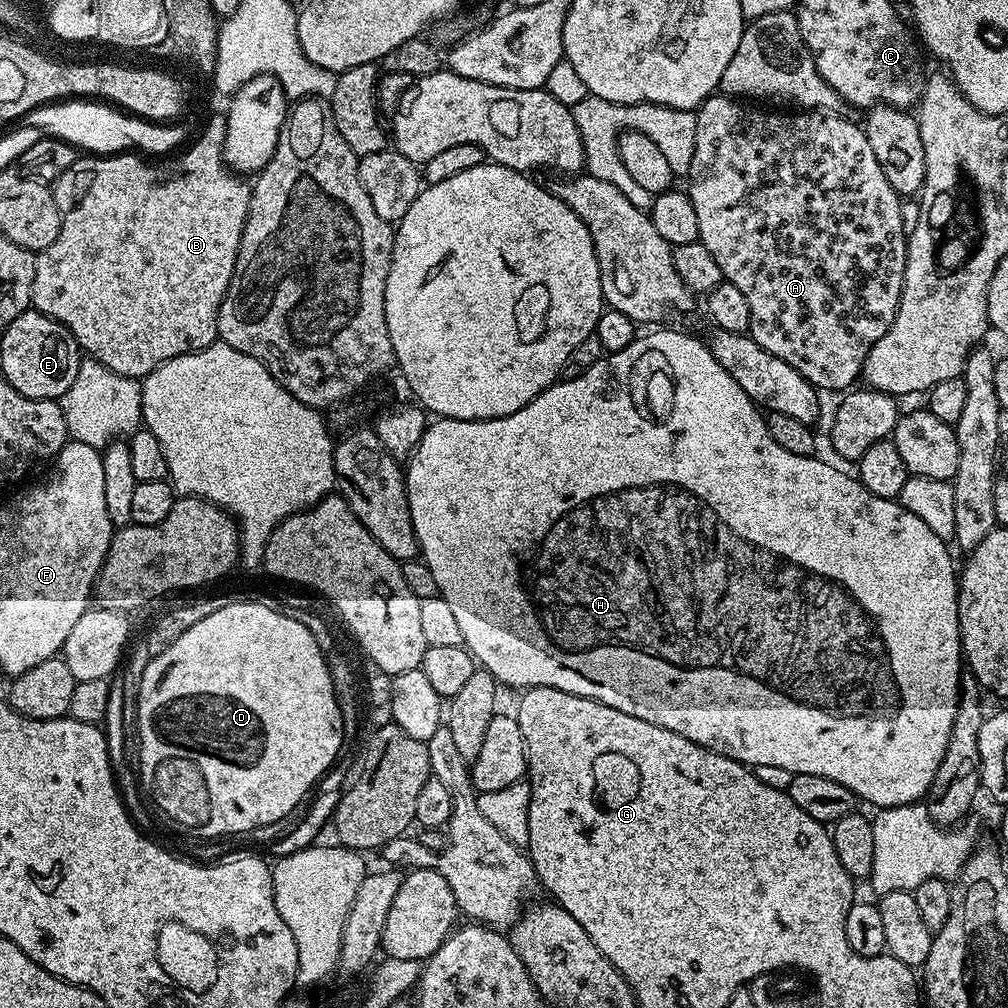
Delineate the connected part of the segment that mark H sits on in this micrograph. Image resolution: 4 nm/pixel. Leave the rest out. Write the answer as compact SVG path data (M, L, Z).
M661 327L652 330L649 336L641 335L626 350L609 352L590 370L581 376L561 379L552 383L542 394L538 394L522 410L509 416L499 416L493 420L446 420L436 418L425 427L418 446L406 461L404 474L404 491L408 494L410 518L414 522L414 534L420 543L420 556L426 566L434 574L434 582L438 582L438 593L452 607L456 615L458 627L462 630L464 647L472 653L479 667L488 671L501 684L512 688L527 690L538 686L550 686L558 690L566 690L566 694L578 694L591 700L602 702L606 706L614 706L616 713L630 714L630 718L642 718L646 722L654 722L654 726L662 726L666 730L674 730L674 734L682 734L682 738L690 738L703 748L722 754L739 764L749 766L783 766L794 774L818 774L822 778L834 778L834 782L842 782L846 790L856 795L857 801L873 804L873 809L893 808L903 804L915 804L923 801L928 795L928 787L934 782L934 774L938 774L938 766L942 762L942 754L946 754L946 740L950 738L950 730L954 726L954 714L960 701L960 677L962 675L962 649L960 646L960 623L958 622L958 568L952 565L952 556L948 553L949 545L922 518L910 514L896 500L878 498L870 494L860 485L855 475L847 476L840 468L827 464L824 460L816 460L815 455L799 456L790 454L790 450L782 450L774 438L770 438L768 421L761 409L744 393L742 386L714 358L703 339L691 336L688 332L675 332L672 328Z

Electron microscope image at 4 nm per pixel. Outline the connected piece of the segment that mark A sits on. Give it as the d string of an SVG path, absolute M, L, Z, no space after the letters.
M723 94L709 96L695 109L695 113L694 158L686 177L686 191L690 202L694 202L694 211L698 213L700 243L710 250L714 262L718 262L721 277L746 294L746 303L750 305L748 332L752 340L758 342L762 350L770 350L774 358L790 362L790 366L794 366L794 370L805 376L817 390L840 394L851 389L861 379L864 360L870 354L874 342L878 342L878 338L890 330L896 311L900 308L909 238L906 224L904 228L904 212L900 209L902 197L890 186L890 182L886 182L886 174L882 174L882 166L878 166L878 158L874 158L874 150L863 127L857 121L855 124L839 116L841 113L836 110L800 110L793 114L788 110L765 110L760 106L749 106Z

